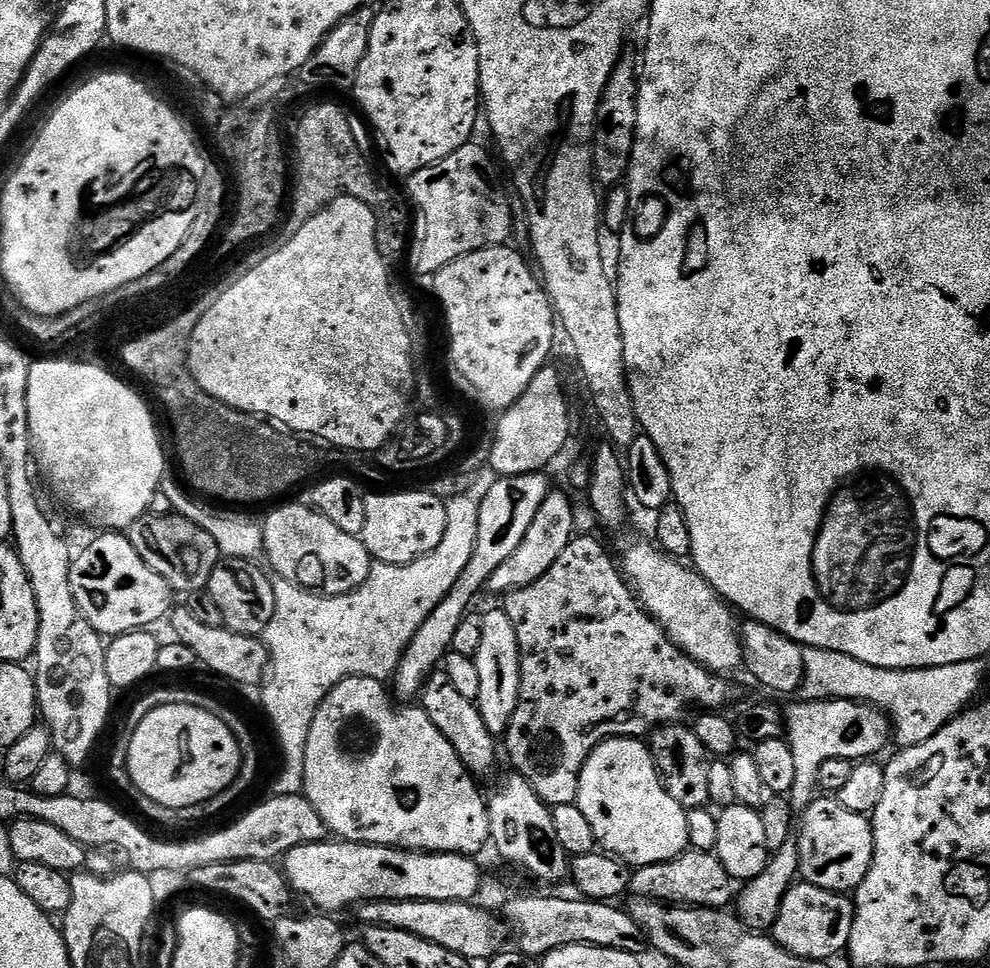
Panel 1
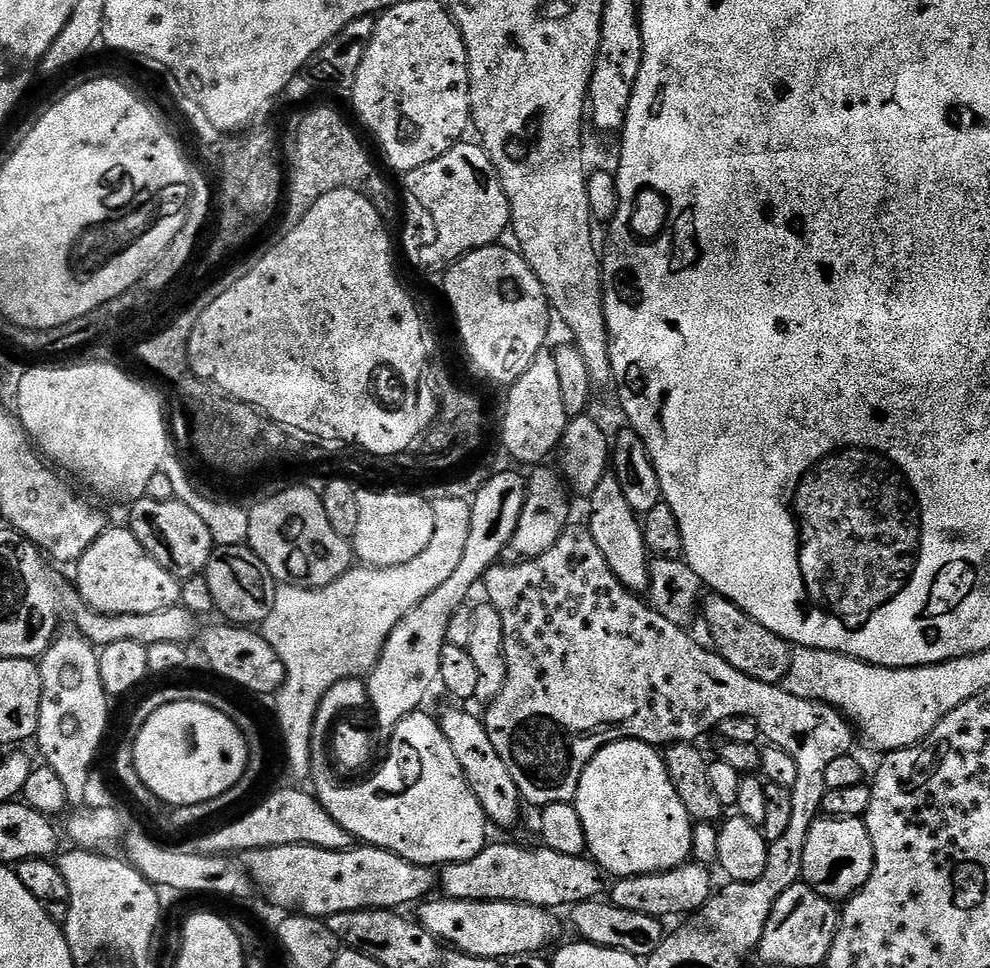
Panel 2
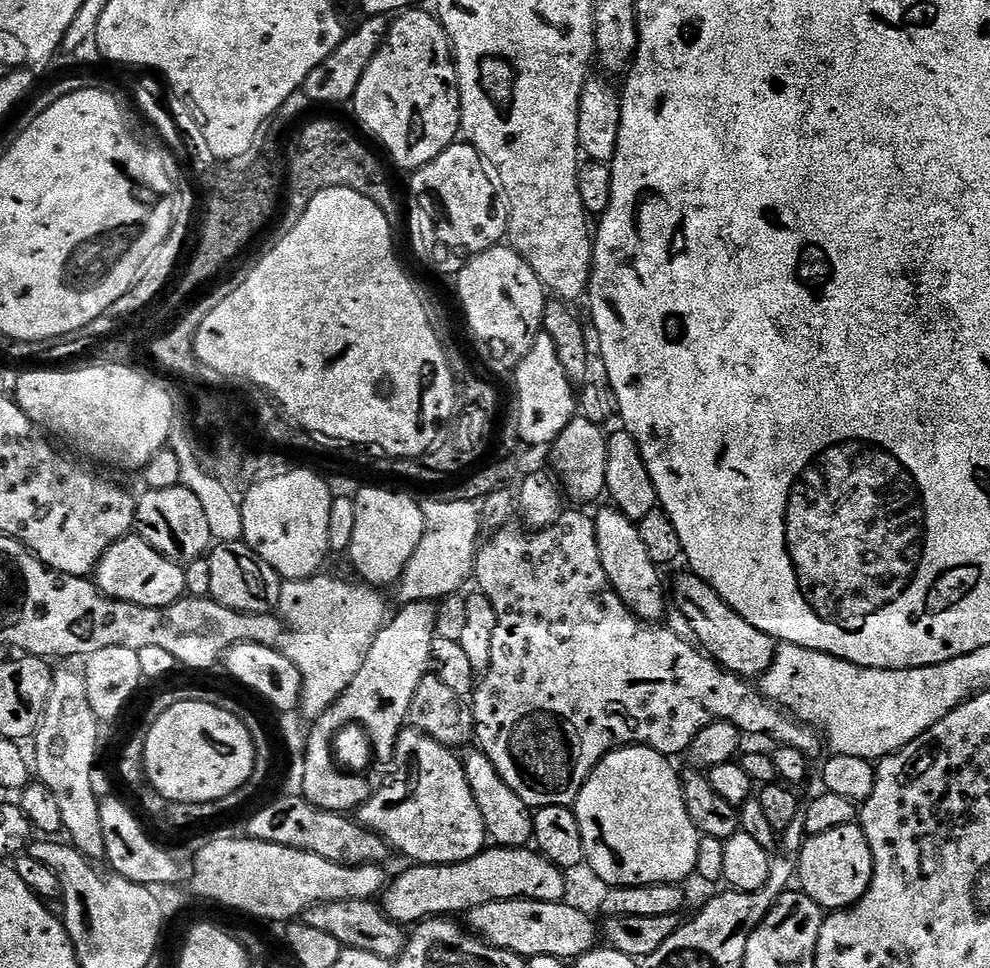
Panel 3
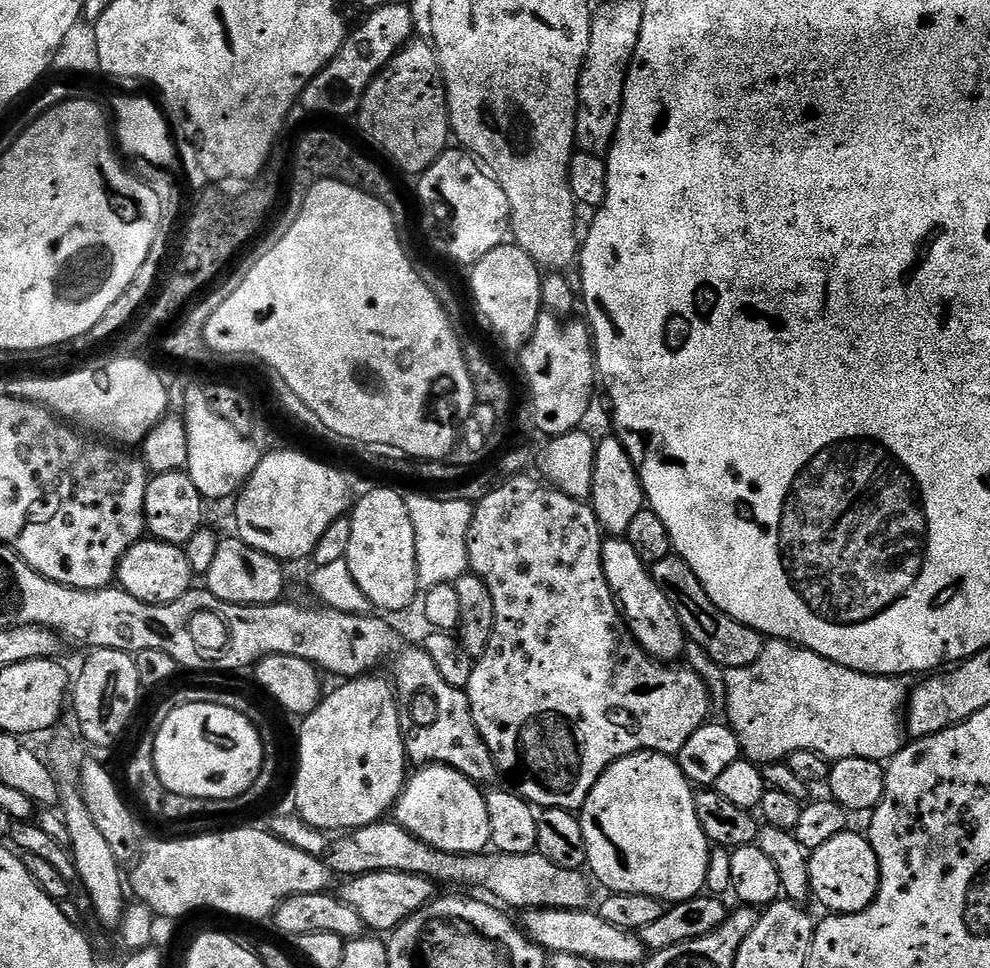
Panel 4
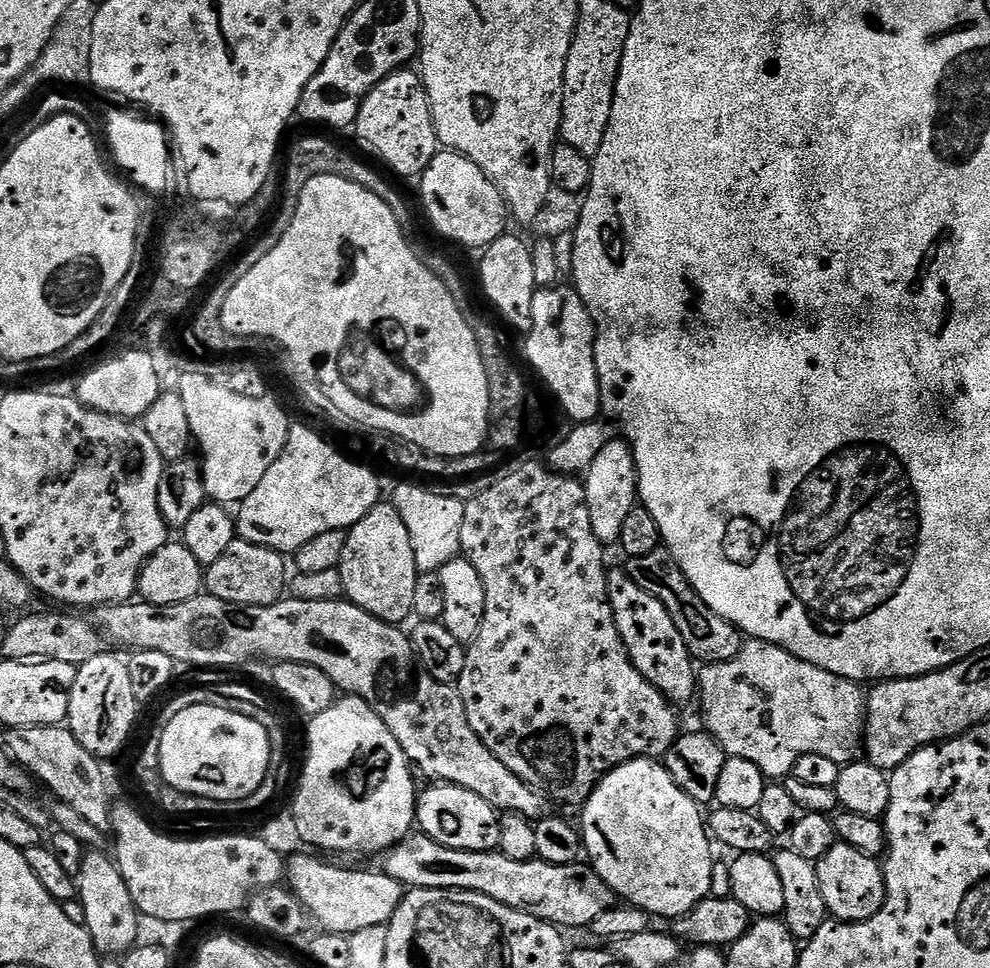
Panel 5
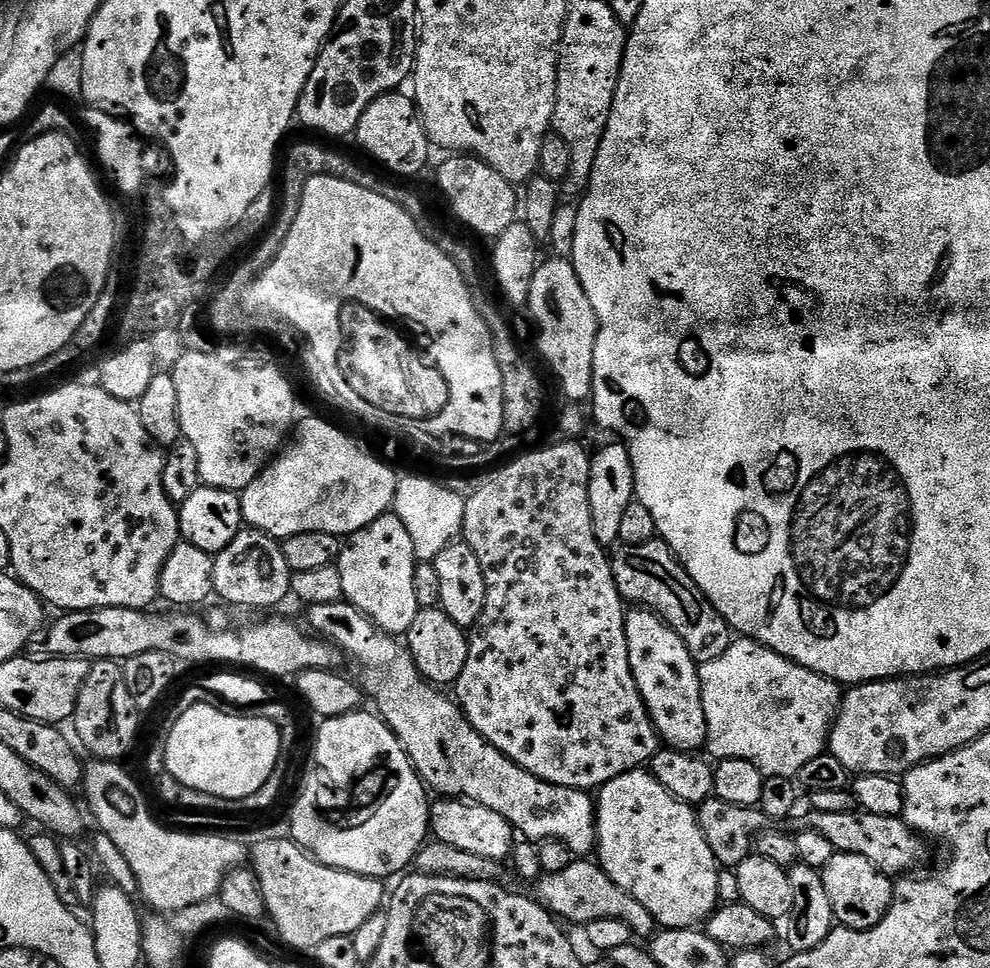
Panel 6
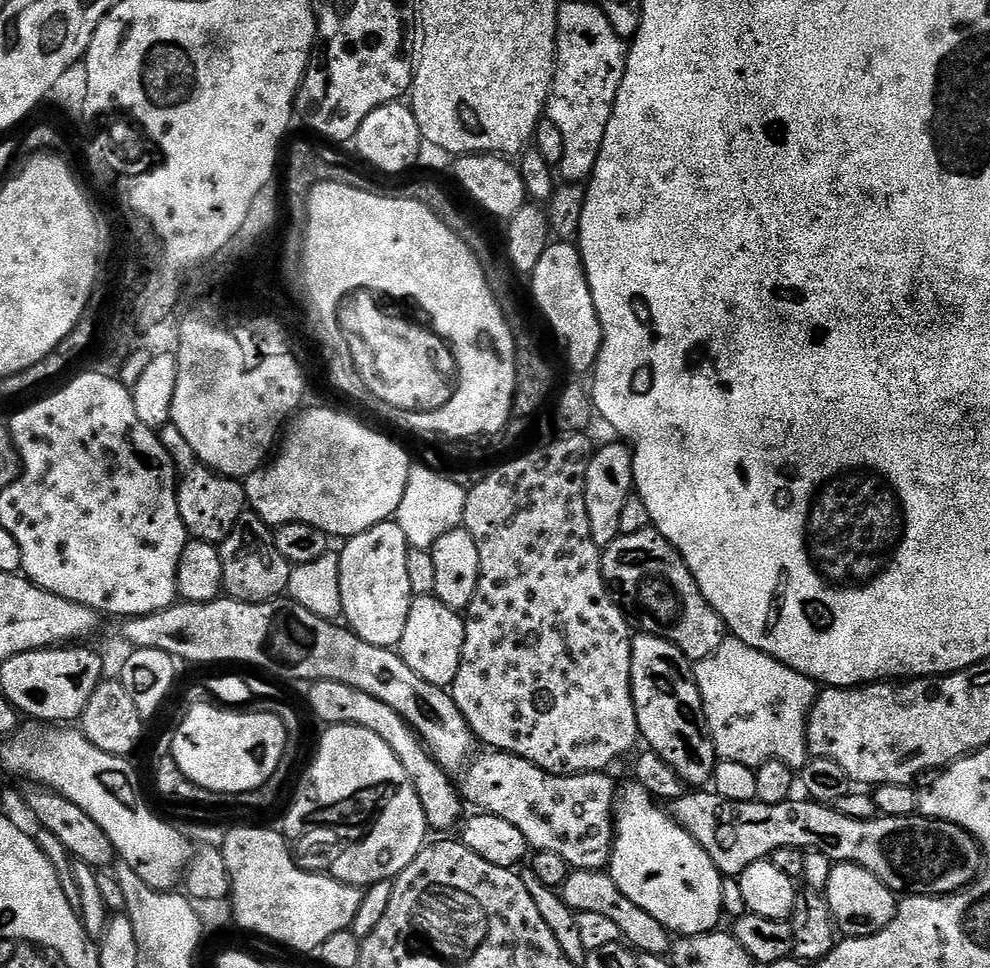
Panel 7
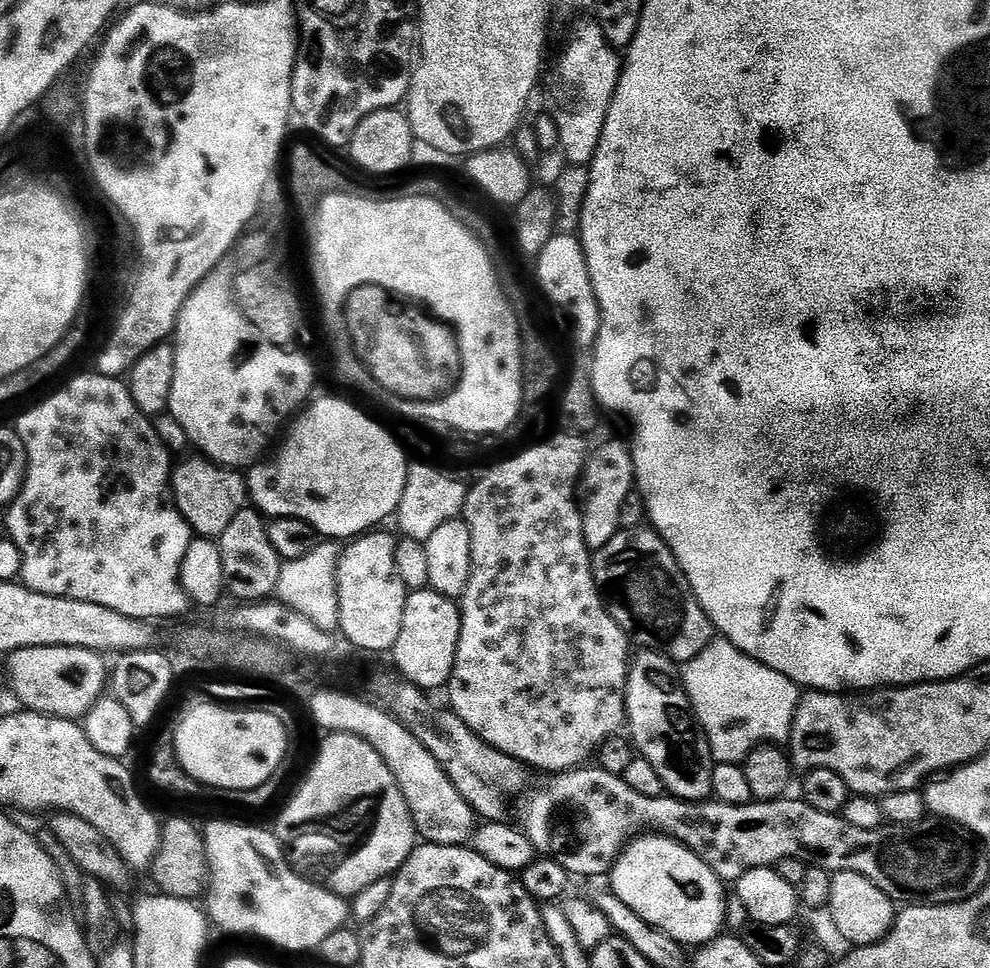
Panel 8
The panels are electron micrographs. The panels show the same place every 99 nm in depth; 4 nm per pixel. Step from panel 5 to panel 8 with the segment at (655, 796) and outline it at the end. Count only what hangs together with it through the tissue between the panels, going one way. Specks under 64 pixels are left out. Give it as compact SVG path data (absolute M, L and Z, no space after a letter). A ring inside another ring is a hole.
M645 834L633 840L612 867L611 880L611 891L622 898L638 918L650 922L652 928L665 932L680 944L703 946L725 931L728 908L725 881L716 876L698 854L669 836Z

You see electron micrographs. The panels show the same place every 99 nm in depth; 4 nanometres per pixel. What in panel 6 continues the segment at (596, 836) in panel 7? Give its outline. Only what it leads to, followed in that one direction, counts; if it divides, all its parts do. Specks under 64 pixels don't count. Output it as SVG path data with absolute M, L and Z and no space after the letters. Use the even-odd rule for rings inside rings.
M347 602L314 604L307 609L307 612L309 624L307 627L320 639L339 648L347 659L349 656L356 663L356 668L360 671L358 683L363 695L367 699L369 696L376 703L375 711L380 719L398 738L398 742L404 747L404 752L416 768L416 773L433 793L440 792L436 794L444 798L486 806L486 810L502 814L502 818L506 818L506 822L510 822L519 835L520 832L524 835L521 837L525 841L557 840L565 844L576 858L588 858L596 852L596 806L593 797L587 791L554 786L550 782L540 780L502 755L494 745L485 742L472 729L472 724L465 718L459 703L451 695L443 696L440 693L443 691L437 685L421 678L407 647L397 637L379 631L376 625L365 618L353 604Z

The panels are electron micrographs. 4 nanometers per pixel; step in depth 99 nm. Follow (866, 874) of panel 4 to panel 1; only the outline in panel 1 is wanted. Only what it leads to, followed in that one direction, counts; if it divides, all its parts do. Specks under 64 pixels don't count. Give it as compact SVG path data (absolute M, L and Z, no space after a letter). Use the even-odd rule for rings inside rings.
M817 798L804 809L798 820L795 841L803 883L813 884L822 890L851 893L866 878L872 865L874 834L871 819L854 814L854 810L846 810L846 806L834 798Z

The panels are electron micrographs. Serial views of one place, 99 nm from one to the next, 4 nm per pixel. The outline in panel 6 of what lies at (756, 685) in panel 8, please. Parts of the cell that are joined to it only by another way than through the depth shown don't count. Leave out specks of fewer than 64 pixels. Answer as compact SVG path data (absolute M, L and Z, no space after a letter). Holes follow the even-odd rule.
M733 639L731 646L718 658L699 665L700 697L708 727L707 751L716 755L717 761L742 758L742 762L754 762L764 777L799 777L806 762L825 755L832 722L840 711L841 685L836 681L806 670L792 660L782 658L774 650L762 646L757 640Z

